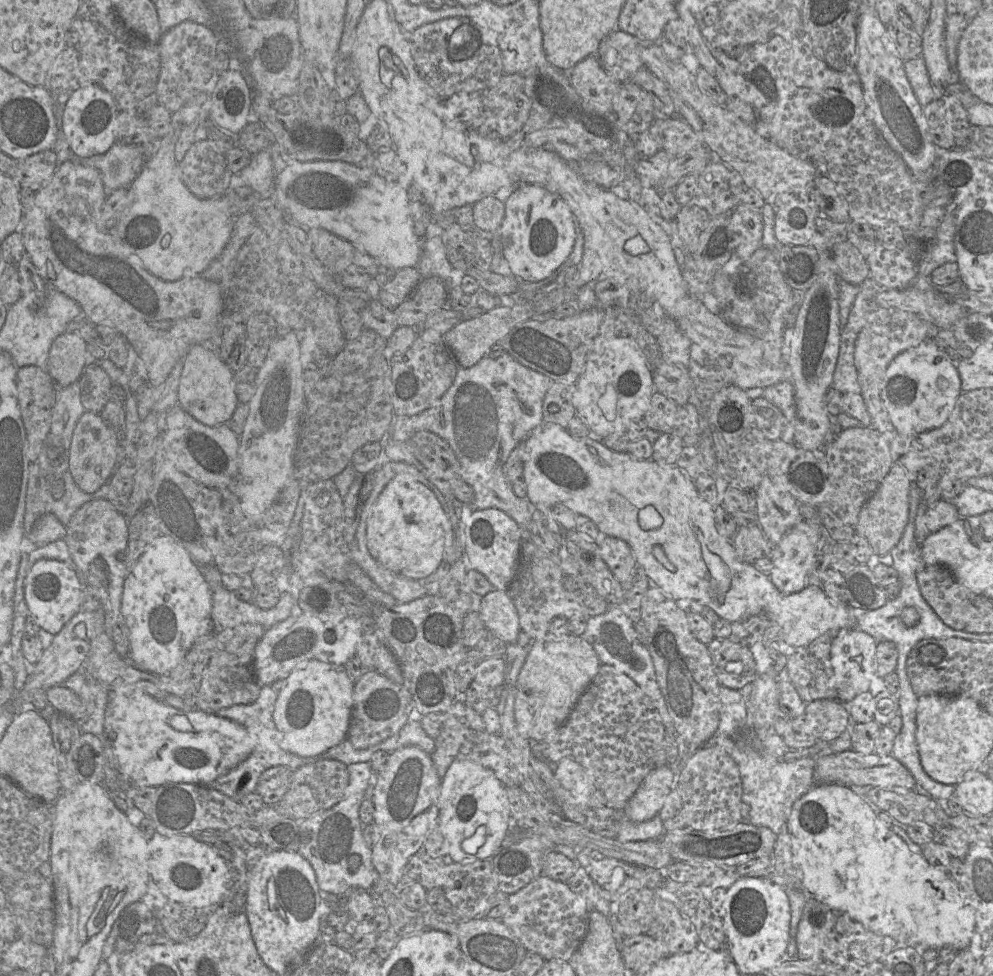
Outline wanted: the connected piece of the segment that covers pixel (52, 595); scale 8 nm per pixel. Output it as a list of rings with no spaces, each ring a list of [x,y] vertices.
[[[39,559],[26,574],[24,599],[29,615],[34,618],[40,628],[52,635],[57,634],[81,610],[82,590],[78,571],[74,566],[56,559]]]

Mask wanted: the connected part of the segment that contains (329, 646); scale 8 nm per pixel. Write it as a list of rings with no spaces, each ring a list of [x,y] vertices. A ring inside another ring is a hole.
[[[294,612],[285,620],[266,629],[257,643],[253,663],[256,680],[261,686],[270,685],[277,679],[286,678],[293,670],[306,667],[311,661],[326,661],[343,666],[349,658],[356,656],[356,645],[362,635],[361,624],[349,615],[312,616],[303,612]]]

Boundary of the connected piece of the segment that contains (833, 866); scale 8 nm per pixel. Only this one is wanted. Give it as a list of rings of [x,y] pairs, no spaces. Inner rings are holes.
[[[838,783],[816,784],[794,803],[785,828],[790,837],[793,866],[802,874],[803,887],[812,897],[821,901],[831,909],[847,913],[853,920],[861,923],[867,930],[888,936],[896,942],[896,948],[914,947],[915,949],[965,949],[969,947],[975,930],[975,909],[967,902],[961,887],[947,871],[942,871],[930,865],[923,854],[912,852],[906,843],[895,834],[891,828],[881,821],[868,803],[865,790],[874,787],[846,786]]]

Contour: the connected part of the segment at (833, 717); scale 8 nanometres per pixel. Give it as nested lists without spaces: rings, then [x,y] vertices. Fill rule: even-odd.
[[[832,699],[808,703],[804,717],[822,742],[832,742],[837,739],[846,730],[850,721],[846,705]]]

